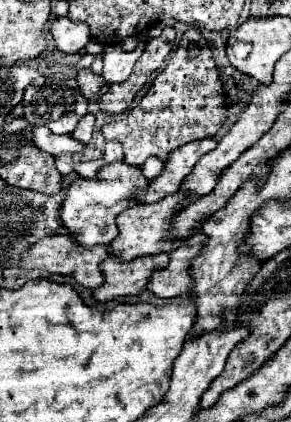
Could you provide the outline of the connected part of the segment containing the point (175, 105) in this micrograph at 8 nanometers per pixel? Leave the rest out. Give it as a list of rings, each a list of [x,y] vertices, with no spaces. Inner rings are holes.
[[[189,29],[181,39],[179,49],[169,59],[169,65],[149,87],[149,93],[125,113],[125,119],[103,127],[101,133],[107,141],[119,141],[123,145],[123,161],[127,165],[141,167],[149,157],[165,159],[169,151],[185,145],[185,141],[205,139],[221,129],[227,113],[225,93],[219,71],[213,65],[211,49],[203,45],[203,41],[205,39],[197,29]],[[191,43],[201,47],[201,53],[193,59],[187,55]]]

